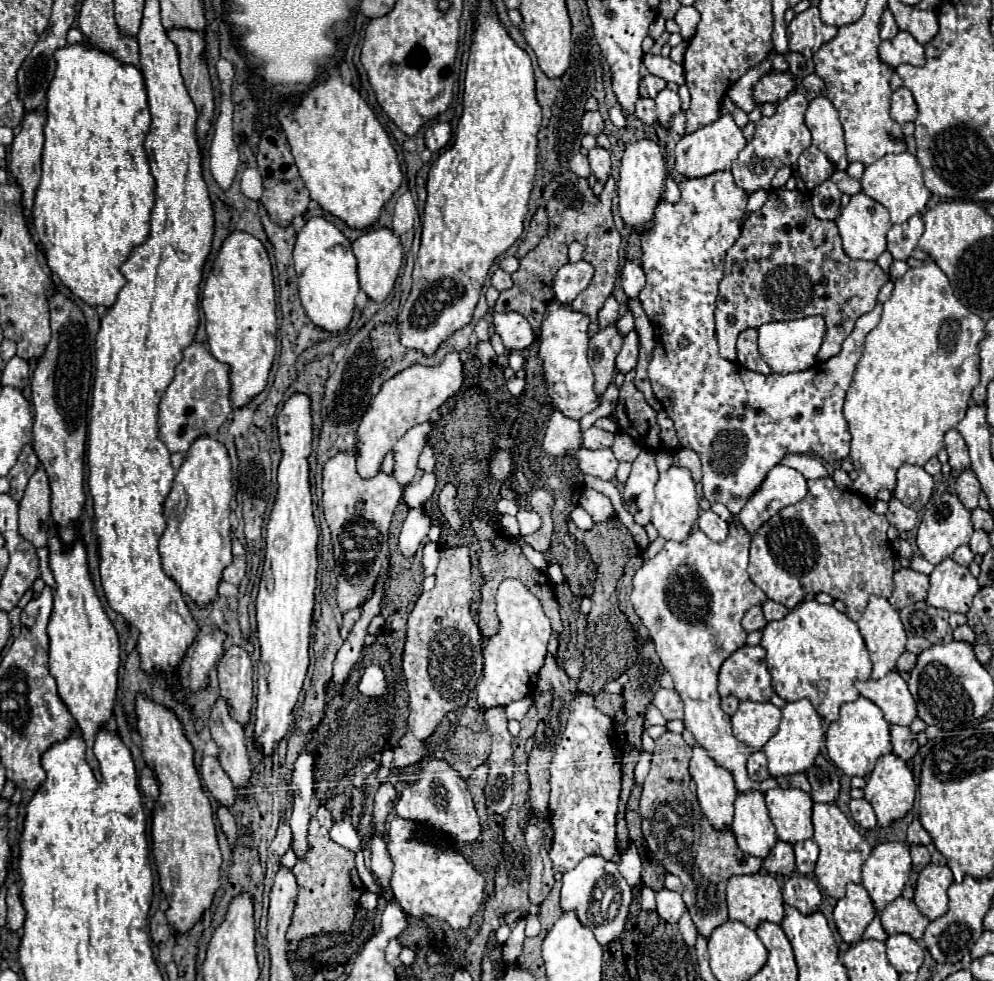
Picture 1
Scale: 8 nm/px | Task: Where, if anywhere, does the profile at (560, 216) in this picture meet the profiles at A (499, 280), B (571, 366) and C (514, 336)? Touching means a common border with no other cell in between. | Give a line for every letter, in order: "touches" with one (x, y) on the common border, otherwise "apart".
A: touches (511, 285)
B: touches (585, 314)
C: touches (523, 316)

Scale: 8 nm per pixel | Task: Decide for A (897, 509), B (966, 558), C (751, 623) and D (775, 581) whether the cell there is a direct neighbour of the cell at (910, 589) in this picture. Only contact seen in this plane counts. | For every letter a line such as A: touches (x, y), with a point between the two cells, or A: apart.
A: apart
B: apart
C: apart
D: touches (893, 584)

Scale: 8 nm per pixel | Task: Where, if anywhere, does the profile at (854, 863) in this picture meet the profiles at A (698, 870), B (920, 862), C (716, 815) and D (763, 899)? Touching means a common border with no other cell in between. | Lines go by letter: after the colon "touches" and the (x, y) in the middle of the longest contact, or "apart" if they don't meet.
A: apart
B: apart
C: apart
D: apart

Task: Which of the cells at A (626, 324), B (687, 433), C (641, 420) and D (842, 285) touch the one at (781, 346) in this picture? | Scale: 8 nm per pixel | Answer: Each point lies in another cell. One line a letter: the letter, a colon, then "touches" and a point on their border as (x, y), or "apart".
A: apart
B: touches (794, 372)
C: apart
D: touches (803, 317)

